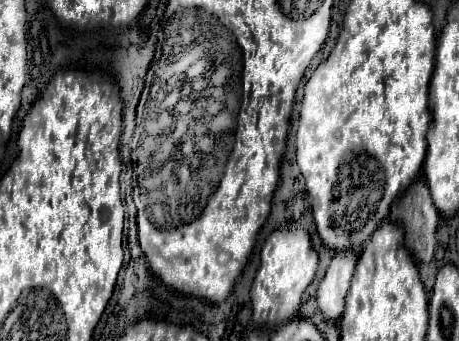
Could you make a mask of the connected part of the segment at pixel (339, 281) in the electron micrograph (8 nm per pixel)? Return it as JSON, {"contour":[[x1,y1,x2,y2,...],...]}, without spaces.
{"contour":[[335,250,335,256,327,268,327,274,317,288,317,306,323,318,337,320,343,314,345,296,351,286,357,258,359,256,353,250]]}

